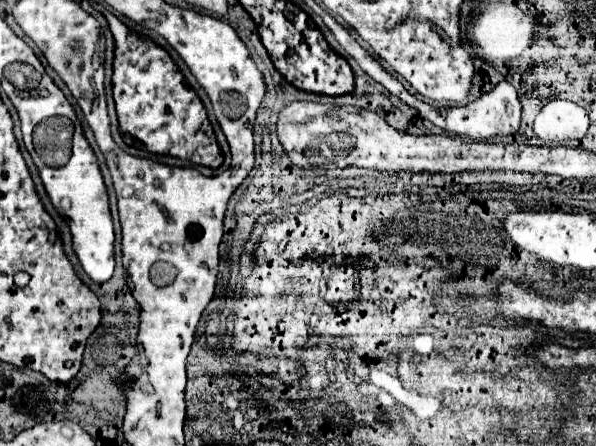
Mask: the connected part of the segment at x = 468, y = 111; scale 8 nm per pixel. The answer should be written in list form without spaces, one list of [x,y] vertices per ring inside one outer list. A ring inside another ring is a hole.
[[[499,82],[491,92],[483,94],[479,100],[475,102],[469,102],[465,106],[453,106],[453,108],[437,108],[433,110],[433,107],[424,103],[423,112],[427,112],[425,116],[439,128],[447,130],[447,132],[453,132],[453,134],[459,134],[459,136],[467,136],[471,140],[491,140],[495,136],[509,136],[509,134],[515,134],[519,130],[519,120],[521,120],[521,104],[519,104],[519,98],[517,98],[517,90],[507,82]]]

